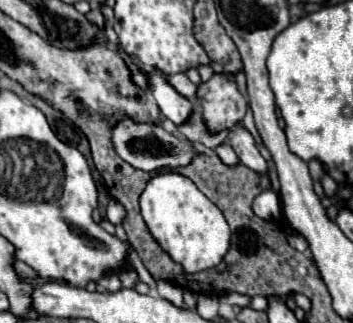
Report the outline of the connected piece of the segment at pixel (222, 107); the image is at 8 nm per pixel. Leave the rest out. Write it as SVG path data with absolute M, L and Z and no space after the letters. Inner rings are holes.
M213 75L207 83L201 83L193 103L203 107L203 117L211 131L233 127L247 111L247 101L231 75Z

